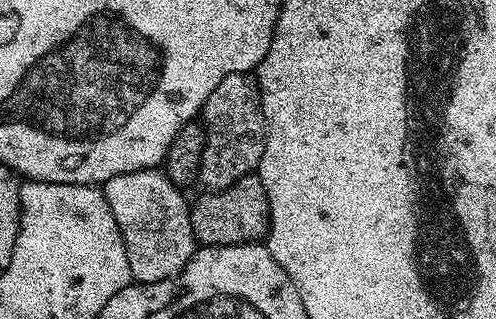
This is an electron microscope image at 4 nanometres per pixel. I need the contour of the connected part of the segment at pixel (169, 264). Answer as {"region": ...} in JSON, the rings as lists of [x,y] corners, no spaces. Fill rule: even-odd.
{"region":[[[146,168],[136,172],[117,174],[102,185],[105,202],[109,202],[109,210],[113,210],[113,218],[117,218],[117,226],[121,230],[121,238],[125,242],[125,254],[129,254],[129,270],[131,279],[137,284],[152,284],[162,280],[171,280],[177,276],[184,266],[193,258],[197,241],[191,225],[189,200],[184,193],[167,177],[166,171],[159,168]]]}

